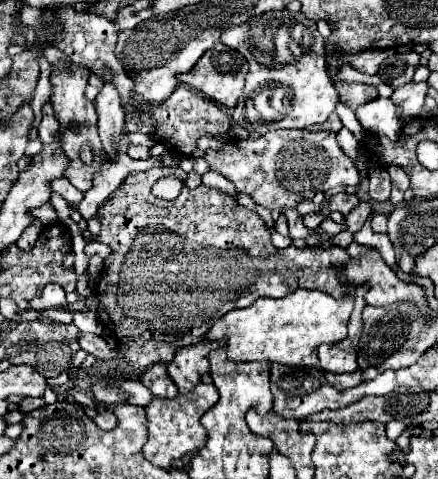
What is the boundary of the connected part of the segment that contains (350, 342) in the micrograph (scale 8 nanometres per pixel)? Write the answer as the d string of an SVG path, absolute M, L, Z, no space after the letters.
M365 287L363 289L355 289L355 309L351 313L349 319L349 335L333 345L319 345L317 353L319 353L319 365L323 371L341 375L341 373L353 373L359 369L357 365L357 345L359 345L359 337L363 331L363 321L361 321L361 311L365 307Z

